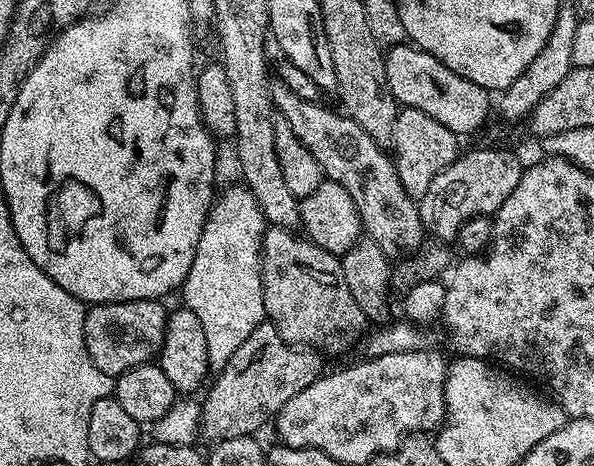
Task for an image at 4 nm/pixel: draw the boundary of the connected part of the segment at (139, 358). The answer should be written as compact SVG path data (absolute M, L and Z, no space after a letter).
M159 300L151 301L115 301L109 305L94 305L87 310L84 318L84 334L86 347L90 351L90 359L102 371L119 375L130 367L147 365L159 354L164 345L164 329L168 325L168 313Z

